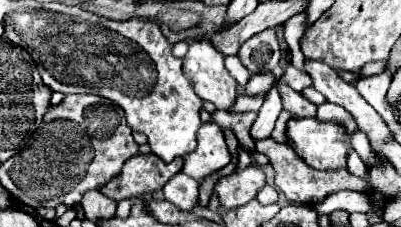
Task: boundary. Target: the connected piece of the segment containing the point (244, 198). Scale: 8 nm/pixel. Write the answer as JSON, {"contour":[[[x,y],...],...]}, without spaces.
{"contour":[[[249,166],[245,168],[245,172],[241,170],[239,174],[229,174],[221,178],[215,184],[215,190],[221,202],[233,208],[233,206],[243,206],[245,202],[253,200],[263,186],[265,186],[265,174],[261,172],[261,168]]]}

